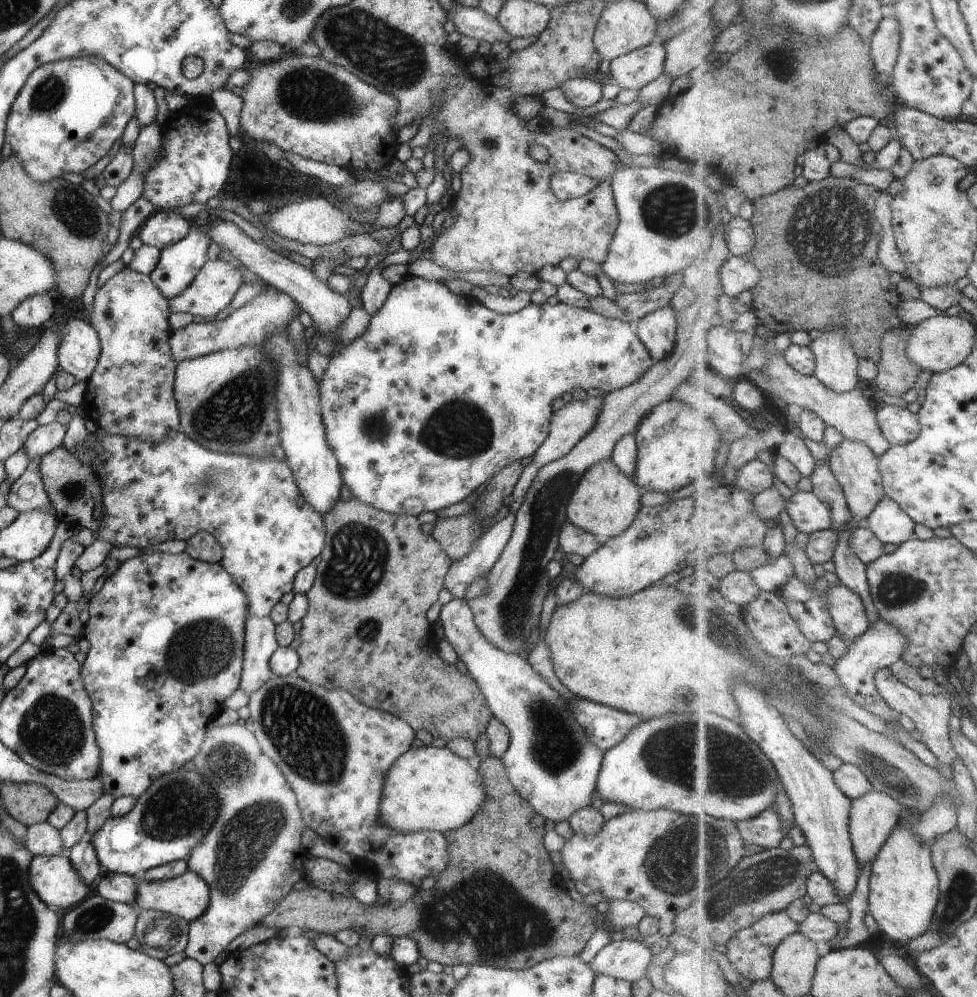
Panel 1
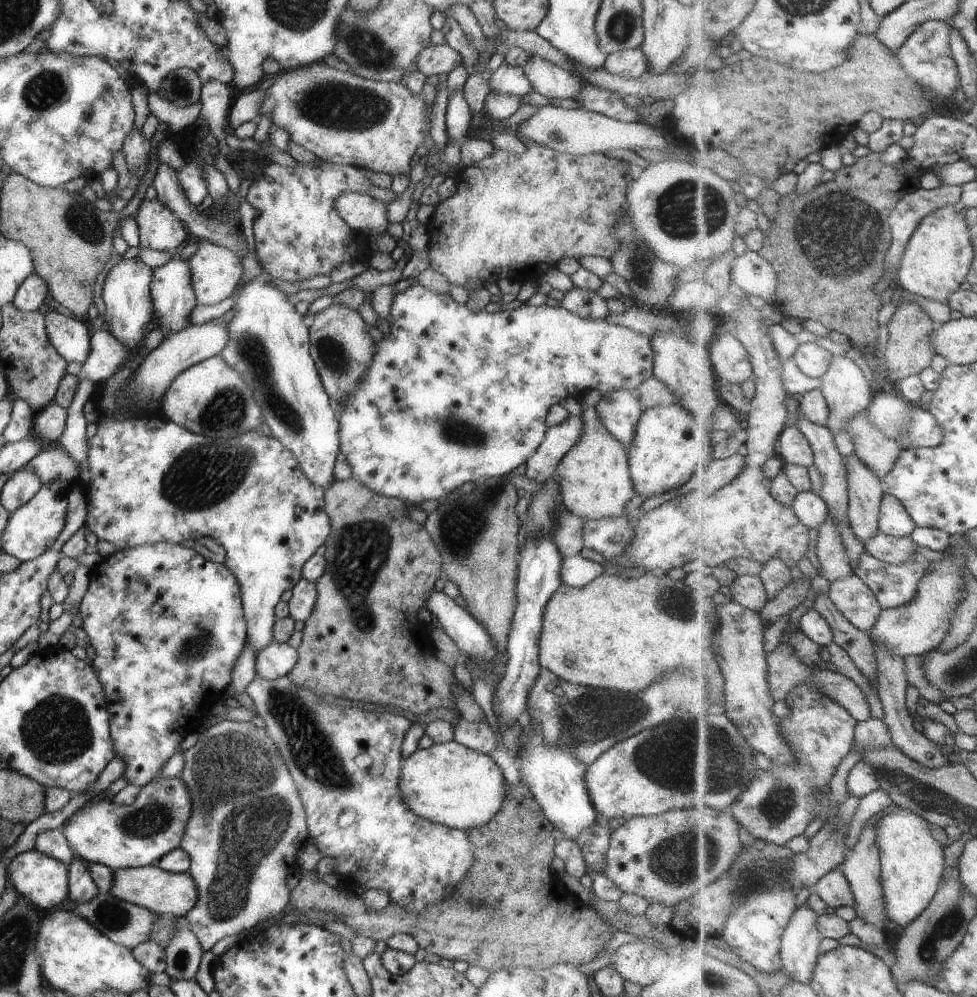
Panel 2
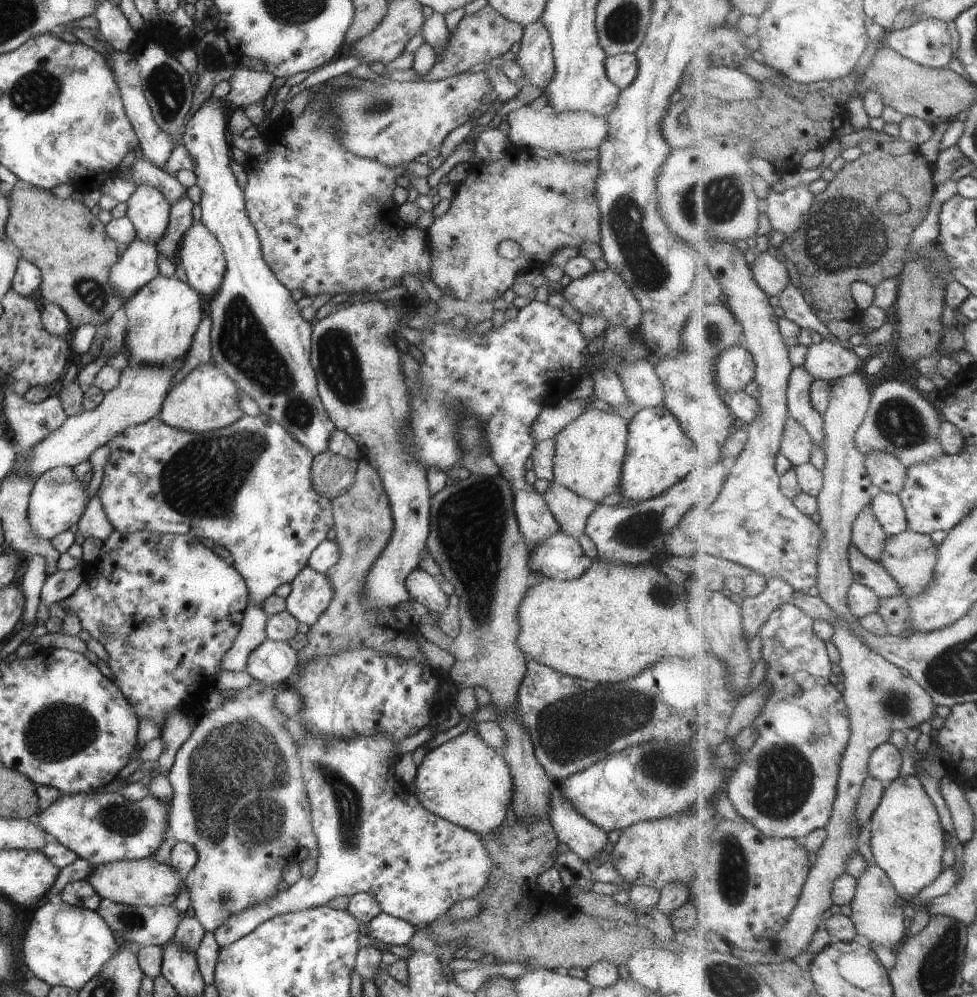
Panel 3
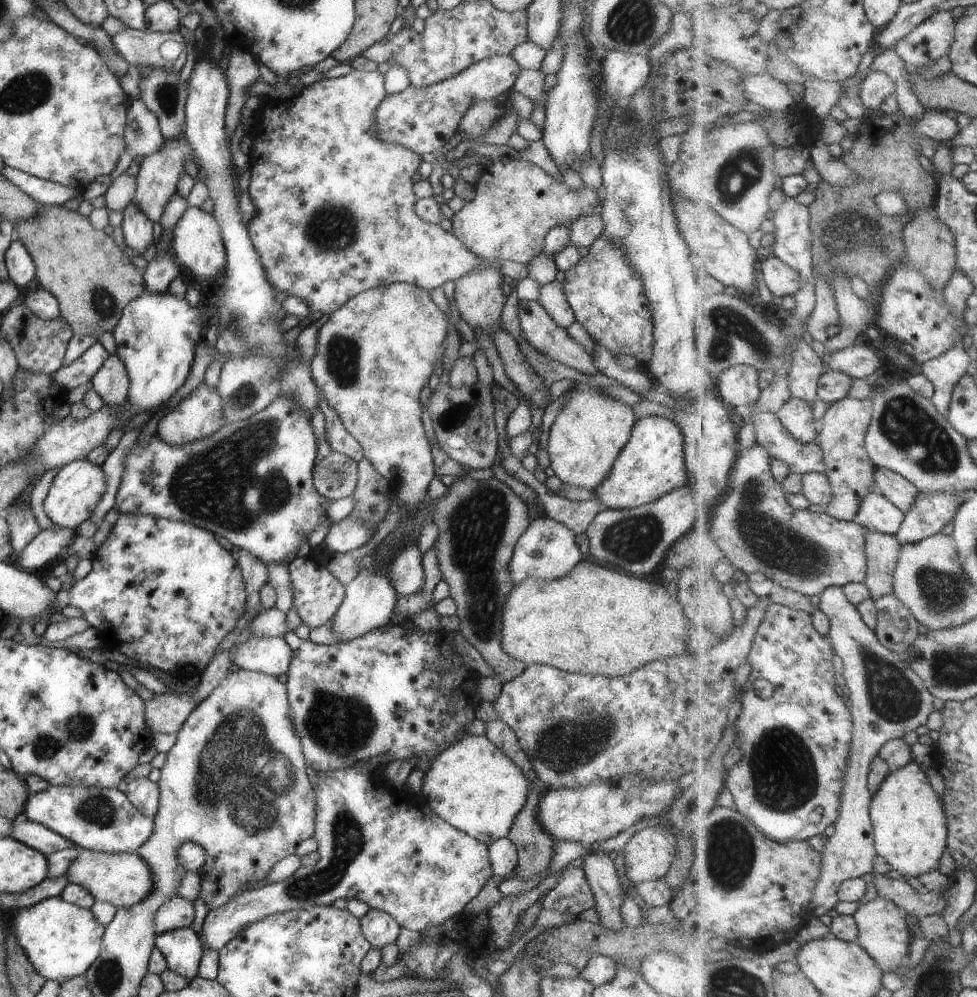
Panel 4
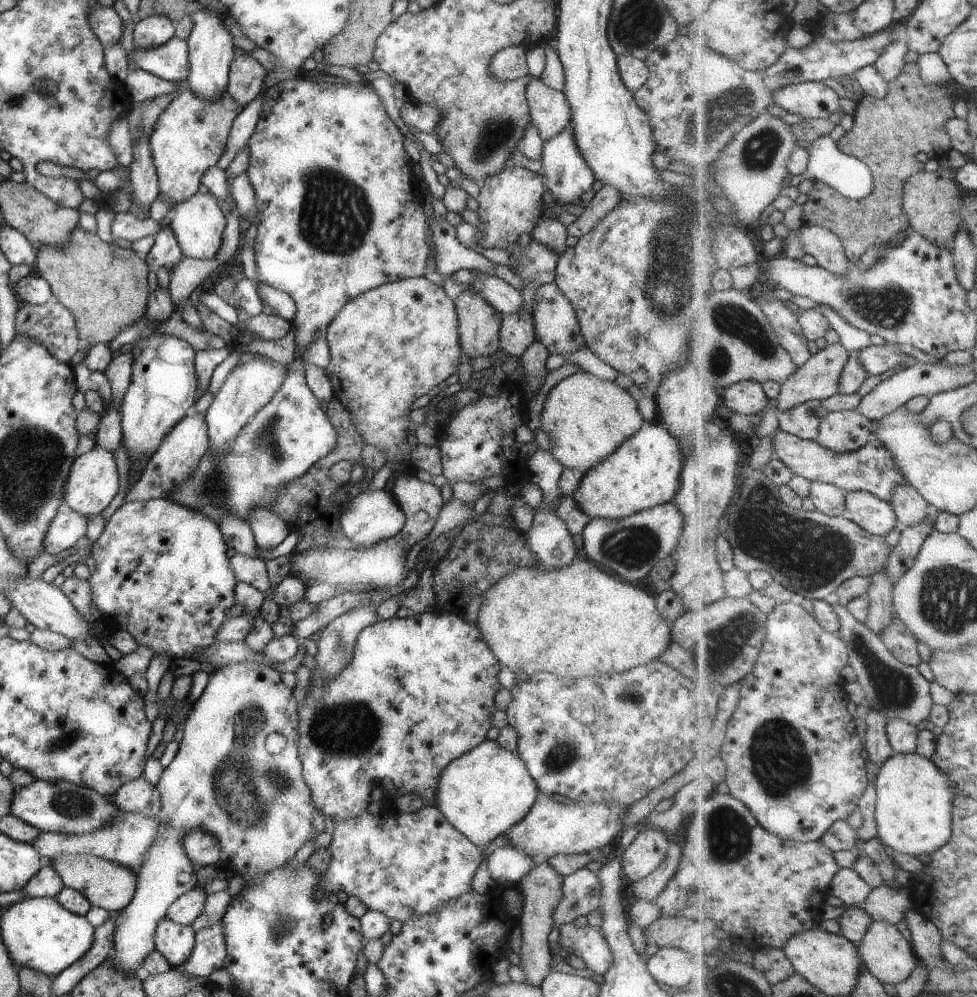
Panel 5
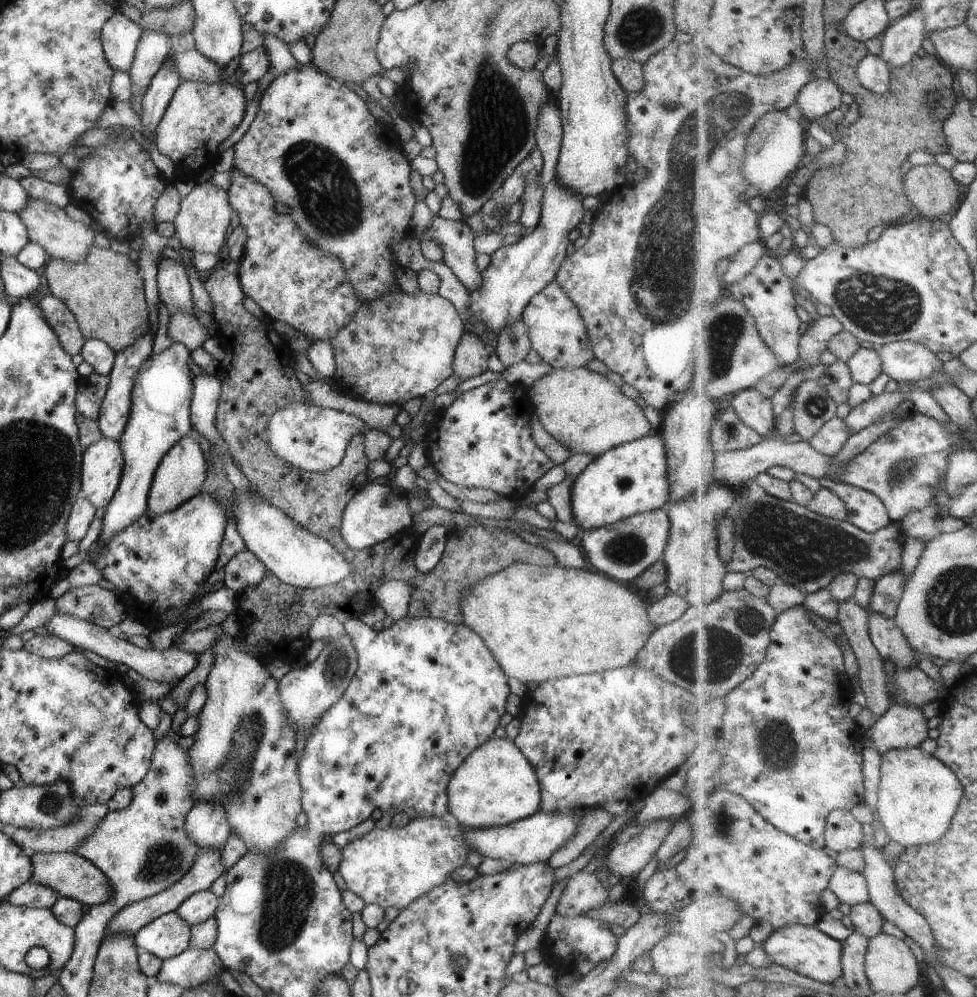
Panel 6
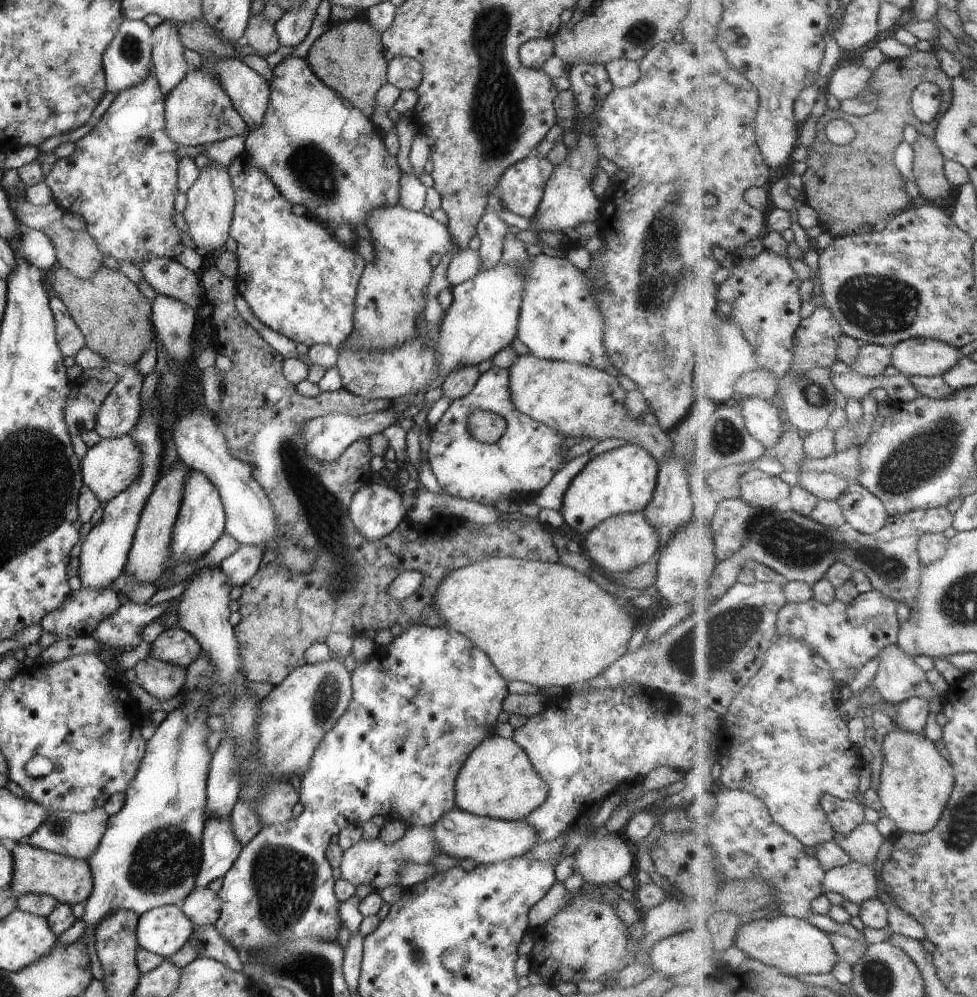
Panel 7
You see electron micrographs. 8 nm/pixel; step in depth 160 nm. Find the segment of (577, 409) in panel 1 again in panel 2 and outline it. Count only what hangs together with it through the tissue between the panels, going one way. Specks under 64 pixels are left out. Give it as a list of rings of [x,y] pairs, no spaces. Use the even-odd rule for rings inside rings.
[[[569,415],[561,424],[547,427],[539,446],[524,462],[527,480],[543,483],[554,472],[561,457],[575,444],[582,431],[580,416]]]

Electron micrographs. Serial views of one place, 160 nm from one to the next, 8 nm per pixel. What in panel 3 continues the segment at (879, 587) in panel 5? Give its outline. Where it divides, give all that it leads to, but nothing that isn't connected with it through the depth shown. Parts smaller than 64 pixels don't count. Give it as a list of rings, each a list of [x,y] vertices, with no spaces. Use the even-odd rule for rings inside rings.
[[[872,504],[867,505],[854,522],[852,536],[853,545],[859,548],[865,556],[880,563],[889,536],[872,513]]]

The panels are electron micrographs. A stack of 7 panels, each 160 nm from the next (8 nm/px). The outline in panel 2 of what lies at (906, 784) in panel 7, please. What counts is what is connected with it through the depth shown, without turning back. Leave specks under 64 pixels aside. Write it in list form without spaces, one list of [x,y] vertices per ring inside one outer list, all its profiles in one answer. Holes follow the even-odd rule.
[[[897,804],[887,814],[883,811],[878,824],[878,845],[882,860],[882,885],[886,907],[893,928],[905,929],[929,908],[944,878],[943,847],[933,836],[933,828],[914,810]]]

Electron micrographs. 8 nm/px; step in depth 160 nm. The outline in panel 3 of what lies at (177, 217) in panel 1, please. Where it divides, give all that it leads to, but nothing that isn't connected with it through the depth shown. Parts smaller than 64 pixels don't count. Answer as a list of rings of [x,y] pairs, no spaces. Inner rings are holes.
[[[137,185],[126,201],[126,218],[133,226],[136,238],[155,245],[166,232],[170,203],[148,185]]]

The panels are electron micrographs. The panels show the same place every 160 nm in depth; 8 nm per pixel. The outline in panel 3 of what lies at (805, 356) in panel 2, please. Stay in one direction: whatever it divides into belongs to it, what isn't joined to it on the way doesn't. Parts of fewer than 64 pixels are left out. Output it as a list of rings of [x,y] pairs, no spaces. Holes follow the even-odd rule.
[[[823,340],[808,348],[804,365],[816,379],[841,380],[853,373],[863,373],[865,361],[845,344]]]

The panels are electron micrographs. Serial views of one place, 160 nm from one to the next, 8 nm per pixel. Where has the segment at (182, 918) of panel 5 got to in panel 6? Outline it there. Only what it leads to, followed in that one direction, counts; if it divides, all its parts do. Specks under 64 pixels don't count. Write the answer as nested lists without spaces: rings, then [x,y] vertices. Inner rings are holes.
[[[203,889],[190,894],[174,910],[187,924],[194,925],[203,922],[207,917],[213,917],[218,903],[218,897],[209,889]]]

